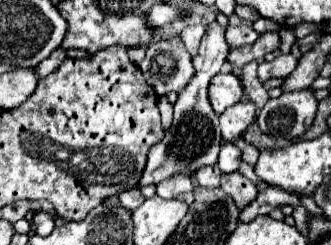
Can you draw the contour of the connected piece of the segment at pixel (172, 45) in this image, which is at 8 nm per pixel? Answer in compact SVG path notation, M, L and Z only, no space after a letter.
M179 36L151 42L139 68L147 84L155 88L159 96L165 96L171 90L179 92L195 74L191 56L183 48Z

